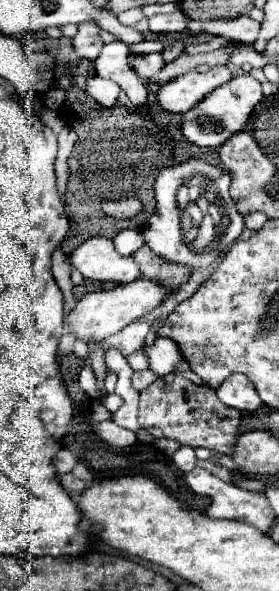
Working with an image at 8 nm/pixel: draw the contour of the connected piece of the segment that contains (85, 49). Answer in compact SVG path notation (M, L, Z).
M97 22L79 24L79 32L73 38L73 48L81 60L93 62L103 48L103 42L99 38L99 24Z

